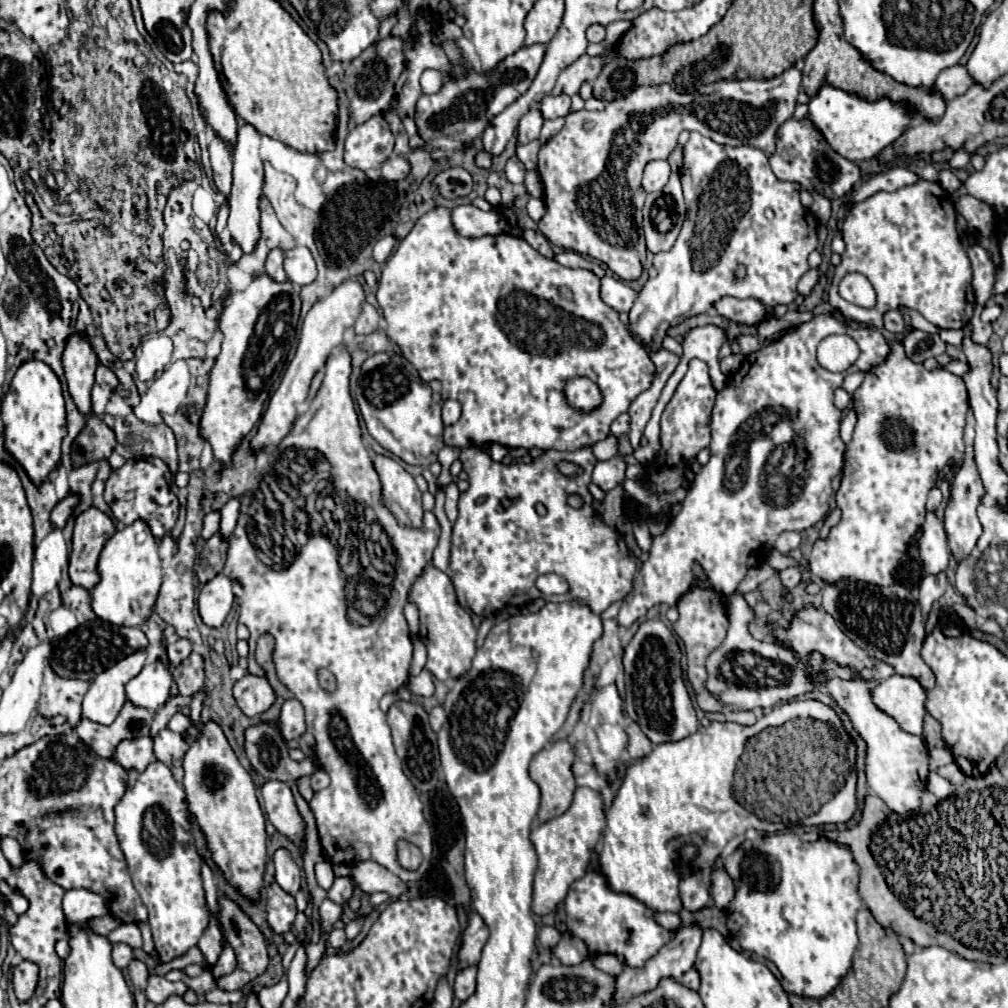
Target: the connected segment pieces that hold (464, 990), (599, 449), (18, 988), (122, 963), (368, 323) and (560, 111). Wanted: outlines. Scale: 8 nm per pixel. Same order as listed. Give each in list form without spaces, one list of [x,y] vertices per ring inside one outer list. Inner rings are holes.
[[[469,966],[469,970],[463,970],[455,976],[455,982],[453,982],[453,994],[455,998],[459,998],[461,1002],[467,1000],[473,990],[475,990],[475,974],[477,974],[477,968],[475,966]]]
[[[611,434],[608,435],[606,439],[599,441],[592,446],[593,454],[598,461],[609,460],[610,458],[614,457],[614,454],[617,454],[617,451],[614,450],[614,447],[612,447],[611,452],[610,439],[614,439],[614,436]]]
[[[23,960],[13,968],[13,988],[21,1002],[29,1000],[33,996],[33,990],[37,988],[37,964]]]
[[[119,942],[119,944],[113,944],[113,962],[117,968],[125,968],[129,962],[133,960],[133,948]]]
[[[365,302],[353,328],[355,328],[357,334],[371,334],[373,330],[377,330],[379,328],[379,314],[377,314],[377,310],[371,304]]]
[[[549,94],[539,102],[539,110],[541,110],[541,116],[545,120],[567,116],[569,114],[569,106],[571,106],[571,98],[567,94],[559,94],[559,96],[551,96]]]

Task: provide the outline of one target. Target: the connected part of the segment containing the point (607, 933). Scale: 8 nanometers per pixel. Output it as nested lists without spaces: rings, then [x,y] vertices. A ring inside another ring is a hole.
[[[589,868],[587,874],[575,880],[565,898],[567,928],[573,936],[581,938],[591,956],[615,954],[627,966],[639,968],[653,958],[673,934],[653,920],[653,910],[629,894],[621,894],[609,888],[605,876],[597,868]]]

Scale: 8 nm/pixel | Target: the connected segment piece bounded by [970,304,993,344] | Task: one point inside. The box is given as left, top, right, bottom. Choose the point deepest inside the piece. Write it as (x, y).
(981, 332)

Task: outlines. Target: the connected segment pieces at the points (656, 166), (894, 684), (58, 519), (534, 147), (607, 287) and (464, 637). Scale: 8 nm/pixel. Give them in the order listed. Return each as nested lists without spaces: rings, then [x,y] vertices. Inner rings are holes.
[[[651,160],[643,174],[645,192],[659,192],[667,184],[669,174],[671,174],[671,170],[669,170],[667,160]]]
[[[899,674],[889,676],[873,688],[873,704],[895,718],[895,722],[909,734],[923,732],[925,716],[925,690],[915,678],[905,678]]]
[[[73,492],[67,494],[63,500],[57,502],[57,506],[55,506],[53,512],[51,512],[51,522],[53,522],[55,528],[63,528],[63,526],[65,526],[67,518],[71,516],[73,508],[77,506],[77,502],[79,502],[79,496],[73,494]]]
[[[529,142],[525,146],[517,146],[517,158],[525,164],[527,170],[535,170],[537,166],[537,152],[539,152],[539,142]]]
[[[611,276],[601,278],[601,300],[611,306],[617,312],[629,312],[633,302],[637,298],[637,292],[629,288],[625,282],[615,280]]]
[[[427,566],[423,574],[415,580],[409,598],[419,608],[419,640],[427,646],[427,670],[441,682],[455,680],[459,676],[465,676],[471,668],[471,660],[475,656],[475,638],[477,630],[471,622],[471,614],[459,606],[453,582],[447,574],[437,570],[435,566]]]

